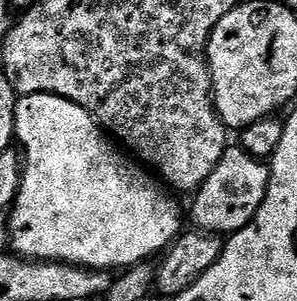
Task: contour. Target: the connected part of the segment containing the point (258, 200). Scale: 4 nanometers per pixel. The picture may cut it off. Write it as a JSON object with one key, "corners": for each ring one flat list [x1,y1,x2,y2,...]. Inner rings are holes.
{"corners":[[238,143,228,144,217,167,213,167,213,175,209,175,190,198,190,224,192,221,195,224,192,226,200,233,230,235,241,231,255,220,261,203,265,203,270,178,271,167,266,160,249,155]]}

